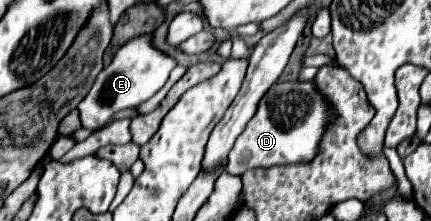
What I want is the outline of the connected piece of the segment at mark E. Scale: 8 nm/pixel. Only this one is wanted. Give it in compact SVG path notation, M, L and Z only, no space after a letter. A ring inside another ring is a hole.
M153 35L147 37L135 37L127 41L119 51L115 53L113 61L109 67L105 67L99 77L95 79L89 95L79 103L79 113L81 113L81 123L83 127L95 131L103 127L117 111L131 109L153 97L169 79L171 69L177 65L177 61L163 51L159 51L153 45Z

